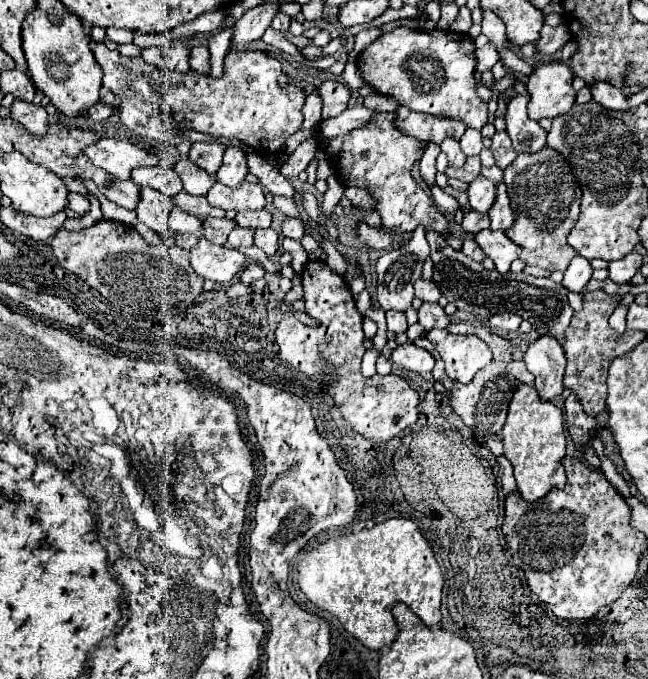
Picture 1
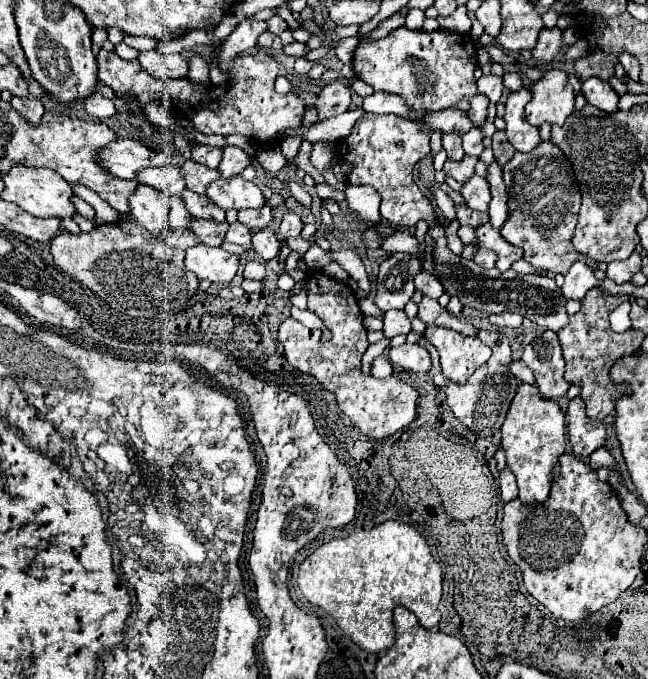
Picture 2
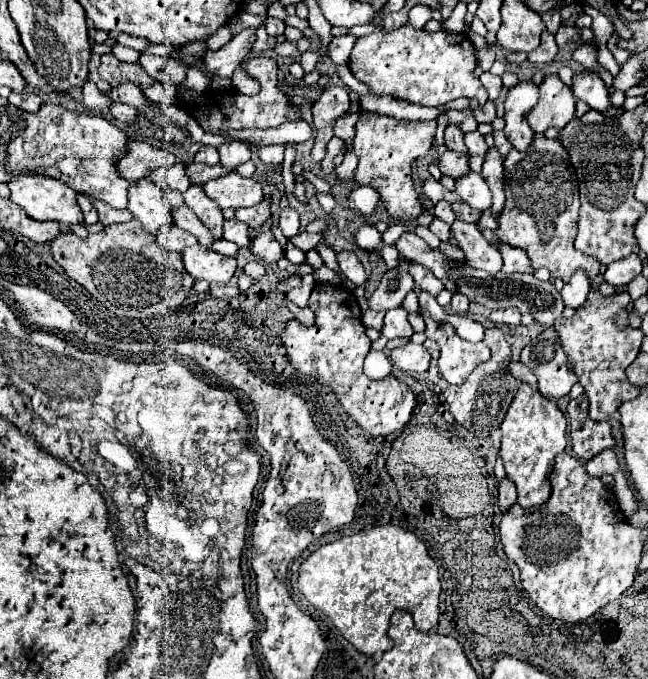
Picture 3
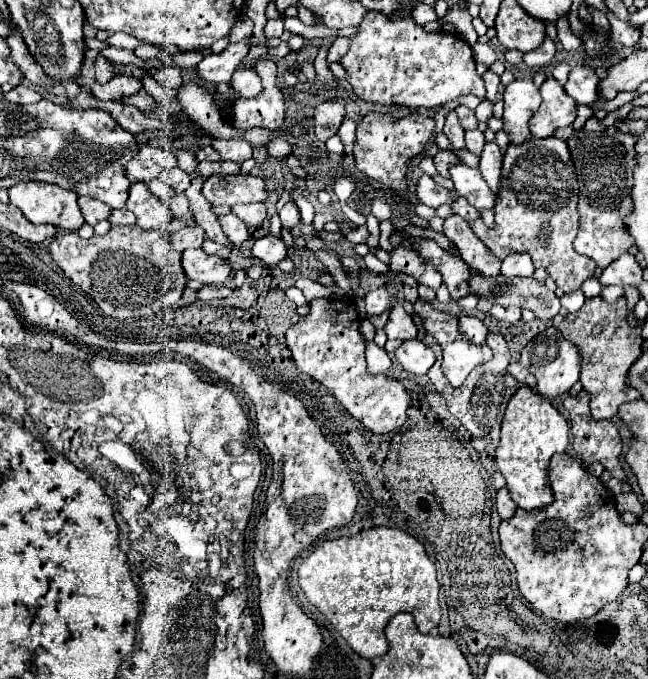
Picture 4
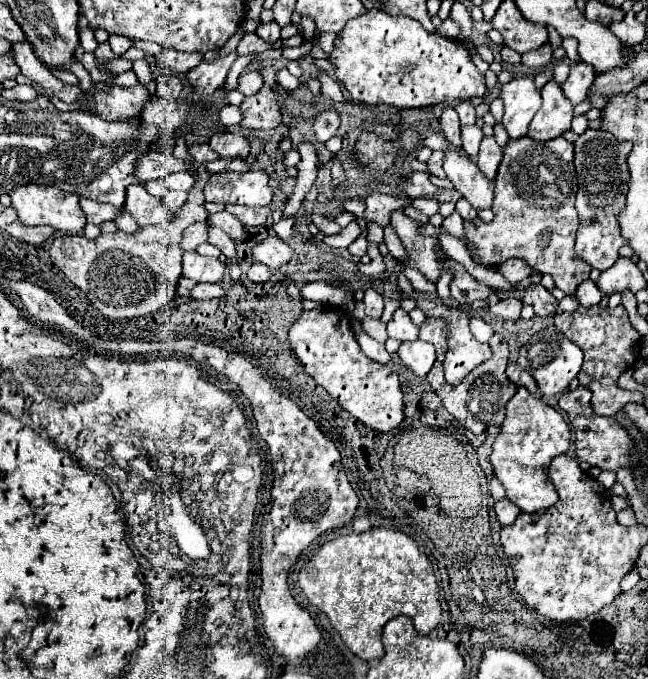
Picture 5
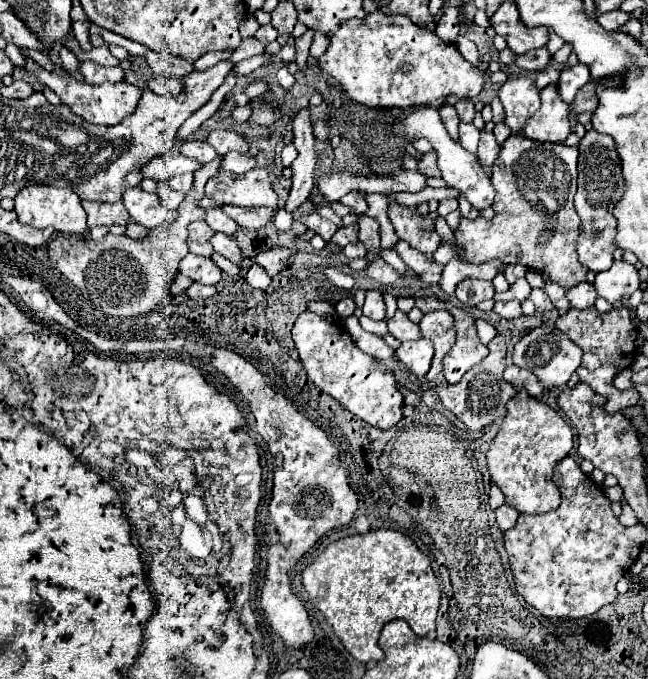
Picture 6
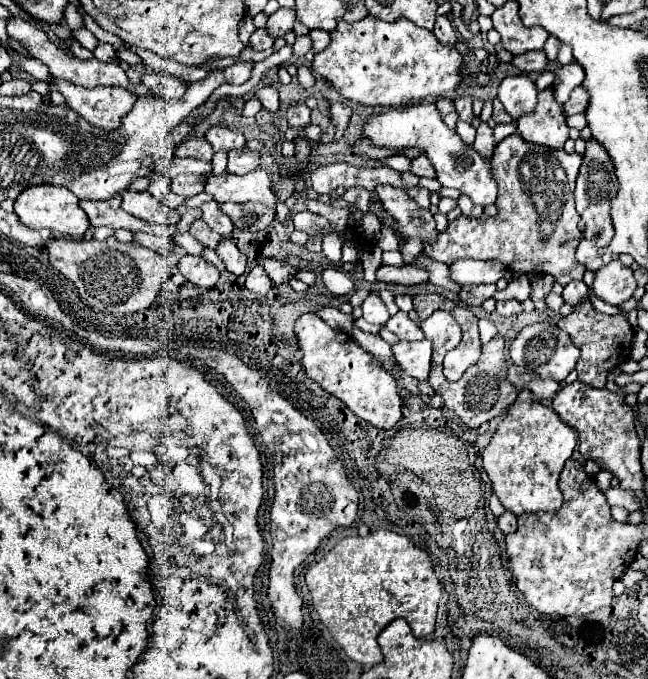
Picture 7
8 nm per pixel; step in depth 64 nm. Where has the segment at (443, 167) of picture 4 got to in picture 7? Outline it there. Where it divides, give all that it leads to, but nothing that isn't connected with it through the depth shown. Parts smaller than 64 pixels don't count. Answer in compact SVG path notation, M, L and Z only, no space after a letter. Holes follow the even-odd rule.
M420 154L416 158L412 158L412 164L410 164L410 172L416 174L416 176L426 176L426 178L434 178L434 166L430 164L430 160Z

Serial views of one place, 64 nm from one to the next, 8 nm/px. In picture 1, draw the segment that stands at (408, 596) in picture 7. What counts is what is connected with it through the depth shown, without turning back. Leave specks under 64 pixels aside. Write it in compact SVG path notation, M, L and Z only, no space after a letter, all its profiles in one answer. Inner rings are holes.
M390 518L370 530L320 544L298 564L298 586L310 602L334 614L344 630L370 650L390 648L396 640L392 606L404 602L426 626L440 622L442 570L418 526L406 518Z

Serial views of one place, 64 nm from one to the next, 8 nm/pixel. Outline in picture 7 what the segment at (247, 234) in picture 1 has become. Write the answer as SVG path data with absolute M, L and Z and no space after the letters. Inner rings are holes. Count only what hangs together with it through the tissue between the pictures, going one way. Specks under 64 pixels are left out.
M210 200L210 202L202 204L202 206L200 206L200 210L202 210L202 220L210 226L210 230L218 232L218 234L220 234L220 236L224 236L224 238L228 238L228 236L232 234L234 224L232 224L232 222L230 222L230 218L220 210L218 202Z

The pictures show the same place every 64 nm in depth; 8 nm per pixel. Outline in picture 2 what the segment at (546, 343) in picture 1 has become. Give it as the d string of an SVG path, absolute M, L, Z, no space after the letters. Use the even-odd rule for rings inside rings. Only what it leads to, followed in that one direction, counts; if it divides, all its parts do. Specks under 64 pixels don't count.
M546 330L538 340L530 342L524 348L522 362L532 368L538 390L544 398L552 400L568 392L570 382L564 380L564 358L556 332Z

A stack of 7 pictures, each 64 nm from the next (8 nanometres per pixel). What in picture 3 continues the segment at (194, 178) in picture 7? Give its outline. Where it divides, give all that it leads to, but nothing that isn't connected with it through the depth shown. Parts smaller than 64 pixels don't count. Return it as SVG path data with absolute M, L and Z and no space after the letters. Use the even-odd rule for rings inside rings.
M174 164L172 168L164 170L164 174L166 174L166 184L178 192L184 192L190 186L190 178L182 164Z

